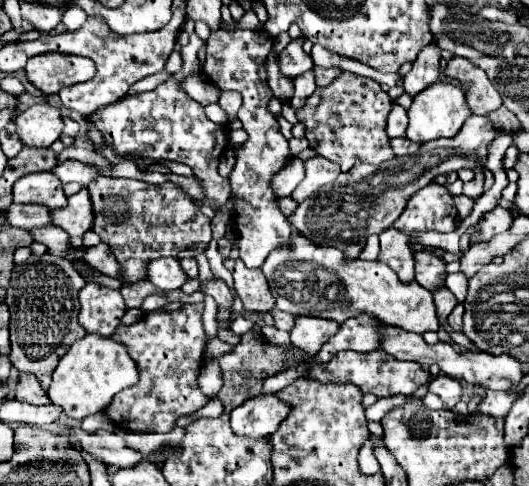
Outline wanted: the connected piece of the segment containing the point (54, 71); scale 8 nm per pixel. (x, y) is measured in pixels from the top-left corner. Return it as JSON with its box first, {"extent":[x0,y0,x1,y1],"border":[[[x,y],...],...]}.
{"extent":[26,52,96,94],"border":[[[60,52],[38,54],[28,60],[26,68],[28,80],[44,94],[56,94],[64,86],[86,82],[94,78],[96,72],[94,60]]]}

